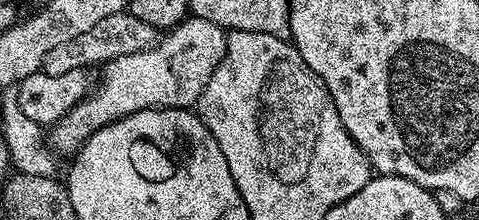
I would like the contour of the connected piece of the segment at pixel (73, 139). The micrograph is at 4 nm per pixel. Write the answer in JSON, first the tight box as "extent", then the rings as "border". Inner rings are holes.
{"extent":[48,17,227,156],"border":[[[187,17],[177,27],[170,28],[148,49],[140,53],[128,53],[126,57],[116,57],[101,68],[102,76],[97,76],[96,86],[85,99],[81,99],[67,115],[49,128],[48,143],[55,152],[73,156],[84,141],[109,123],[128,117],[137,111],[153,107],[193,108],[202,95],[208,77],[216,73],[216,65],[226,52],[227,32],[212,21]]]}

